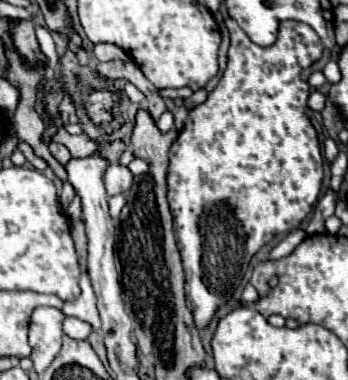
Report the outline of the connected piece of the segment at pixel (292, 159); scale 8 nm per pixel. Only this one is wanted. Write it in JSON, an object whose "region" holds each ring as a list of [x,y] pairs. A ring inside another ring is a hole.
{"region":[[[225,16],[231,34],[229,62],[217,88],[185,120],[183,130],[169,148],[167,198],[173,214],[177,248],[185,268],[185,296],[195,326],[207,328],[215,312],[241,284],[251,258],[277,234],[299,228],[313,210],[323,182],[323,156],[317,132],[307,116],[309,84],[301,80],[301,68],[321,58],[323,44],[315,30],[303,22],[285,20],[271,48],[255,46],[237,22]]]}

